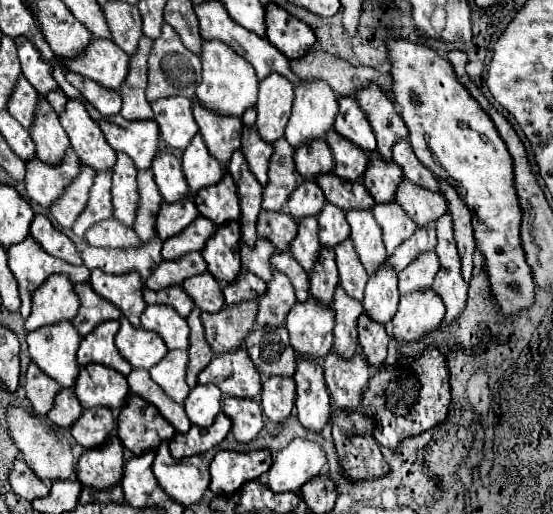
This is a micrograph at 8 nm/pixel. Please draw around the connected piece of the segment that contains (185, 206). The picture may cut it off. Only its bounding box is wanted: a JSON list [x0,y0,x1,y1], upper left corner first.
[157,198,197,240]

